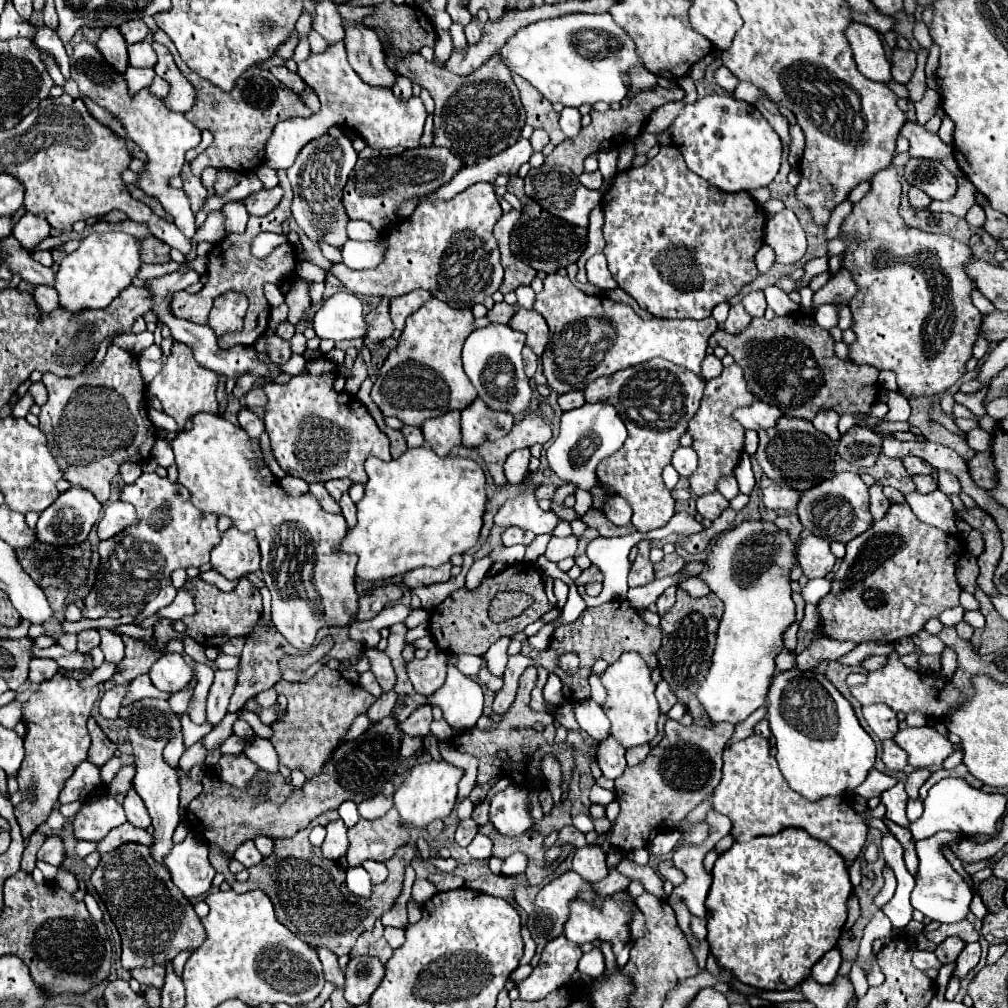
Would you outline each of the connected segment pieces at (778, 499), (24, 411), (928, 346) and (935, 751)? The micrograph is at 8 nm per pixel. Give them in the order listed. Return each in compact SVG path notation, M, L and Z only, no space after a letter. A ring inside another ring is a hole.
M772 483L762 491L762 501L768 509L786 509L786 511L796 511L796 505L800 501L800 491L782 485L782 483Z
M29 391L16 403L12 409L12 416L16 418L24 418L29 413L34 400Z
M888 167L888 169L880 171L880 173L876 173L876 177L874 177L874 181L872 181L872 191L870 191L862 201L858 201L858 203L852 207L852 213L844 219L844 223L842 223L842 227L840 227L840 237L850 241L850 245L846 247L846 251L844 251L844 255L842 255L842 267L850 271L852 279L854 279L854 283L856 283L856 287L858 287L856 295L854 295L854 297L850 299L850 303L848 303L848 307L850 307L850 311L852 311L852 319L854 319L852 331L856 333L856 341L850 345L850 359L852 359L854 363L868 363L868 365L874 363L874 367L878 367L878 369L890 369L890 371L894 371L896 377L898 377L898 391L900 391L904 397L908 397L908 399L916 399L916 397L920 397L920 399L930 399L930 397L938 397L940 393L944 393L946 389L950 389L950 387L966 373L966 363L968 363L968 359L972 357L972 347L974 347L974 343L976 343L976 339L978 339L978 333L980 333L982 315L980 315L980 311L972 305L972 299L970 299L970 293L976 289L976 281L974 281L972 277L968 277L966 267L964 267L968 261L974 259L974 255L972 255L972 251L970 251L970 247L968 247L966 243L956 241L956 239L952 239L952 237L948 237L948 235L926 233L926 231L914 229L914 227L908 229L908 227L904 225L902 217L898 215L898 207L900 207L900 181L898 181L898 177L896 177L896 169L894 169L894 167Z
M906 727L894 735L894 743L908 753L912 767L940 767L954 745L932 727Z

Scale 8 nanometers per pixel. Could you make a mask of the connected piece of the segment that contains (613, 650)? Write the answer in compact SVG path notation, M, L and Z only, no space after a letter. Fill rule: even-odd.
M614 599L614 601L608 601L600 607L588 607L574 623L568 623L568 625L560 625L556 629L556 637L552 637L548 649L544 651L536 651L534 647L530 647L528 641L522 643L522 655L534 659L538 665L542 665L544 669L556 673L562 681L562 693L564 693L564 699L570 701L570 703L580 703L584 699L590 697L590 685L588 685L588 677L592 673L592 665L596 659L604 659L608 663L616 661L624 651L636 651L644 657L646 665L650 669L656 669L658 665L658 659L656 659L656 651L660 647L660 639L662 639L662 633L660 633L660 627L652 627L652 625L646 625L640 617L640 613L630 607L630 605L624 605L624 599ZM568 651L576 651L576 655L580 657L580 669L576 675L566 675L564 671L560 671L558 667L558 657L562 653L568 653Z

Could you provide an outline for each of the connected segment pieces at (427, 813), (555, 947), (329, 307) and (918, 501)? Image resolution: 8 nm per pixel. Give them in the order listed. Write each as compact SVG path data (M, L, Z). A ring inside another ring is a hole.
M428 761L412 767L410 775L404 779L404 783L394 793L394 807L398 809L402 821L408 827L424 829L434 819L444 819L450 815L456 803L458 793L458 781L462 779L464 771L460 767L454 767L446 761Z
M564 935L550 941L544 951L538 967L532 975L518 985L522 1001L538 1001L550 991L560 989L578 967L582 951L578 945L568 941Z
M340 291L324 299L312 319L312 327L320 339L358 339L366 333L362 303L354 293Z
M936 489L934 493L928 493L928 495L914 491L914 493L908 493L904 497L920 521L930 523L934 527L940 527L946 533L956 533L954 505L952 505L948 495L944 495Z

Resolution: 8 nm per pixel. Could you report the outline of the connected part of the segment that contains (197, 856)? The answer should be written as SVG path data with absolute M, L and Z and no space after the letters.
M188 833L186 839L172 847L172 853L166 857L174 885L188 897L204 897L216 875L214 867L208 861L208 845L198 833Z

